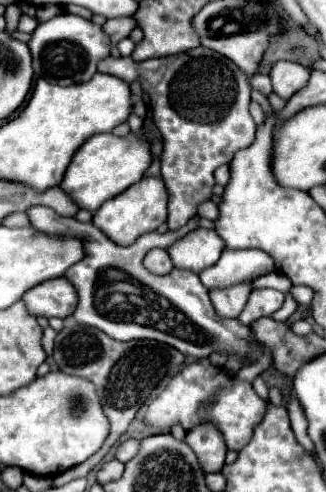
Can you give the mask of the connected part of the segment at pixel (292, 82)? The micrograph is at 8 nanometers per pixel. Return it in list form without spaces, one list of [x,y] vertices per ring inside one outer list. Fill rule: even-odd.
[[[285,60],[275,64],[275,68],[271,68],[269,76],[273,80],[275,94],[279,94],[285,100],[291,98],[293,94],[297,94],[309,82],[307,68],[303,68],[301,64],[295,64],[295,62],[285,62]]]

